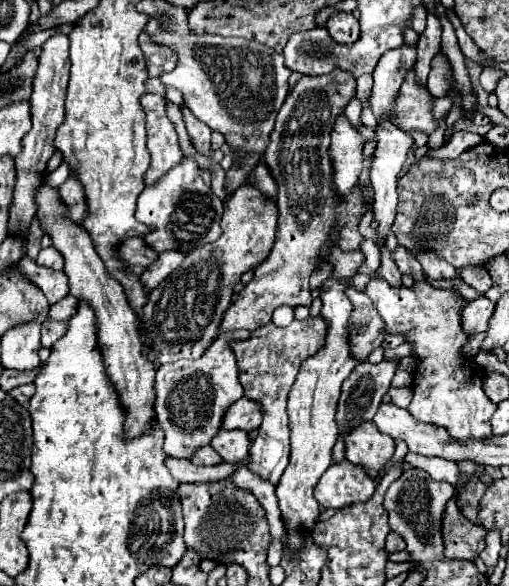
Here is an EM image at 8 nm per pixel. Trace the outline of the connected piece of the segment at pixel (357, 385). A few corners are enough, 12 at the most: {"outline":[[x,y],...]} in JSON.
{"outline":[[362,362],[342,384],[332,462],[344,434],[378,412],[398,362]]}

